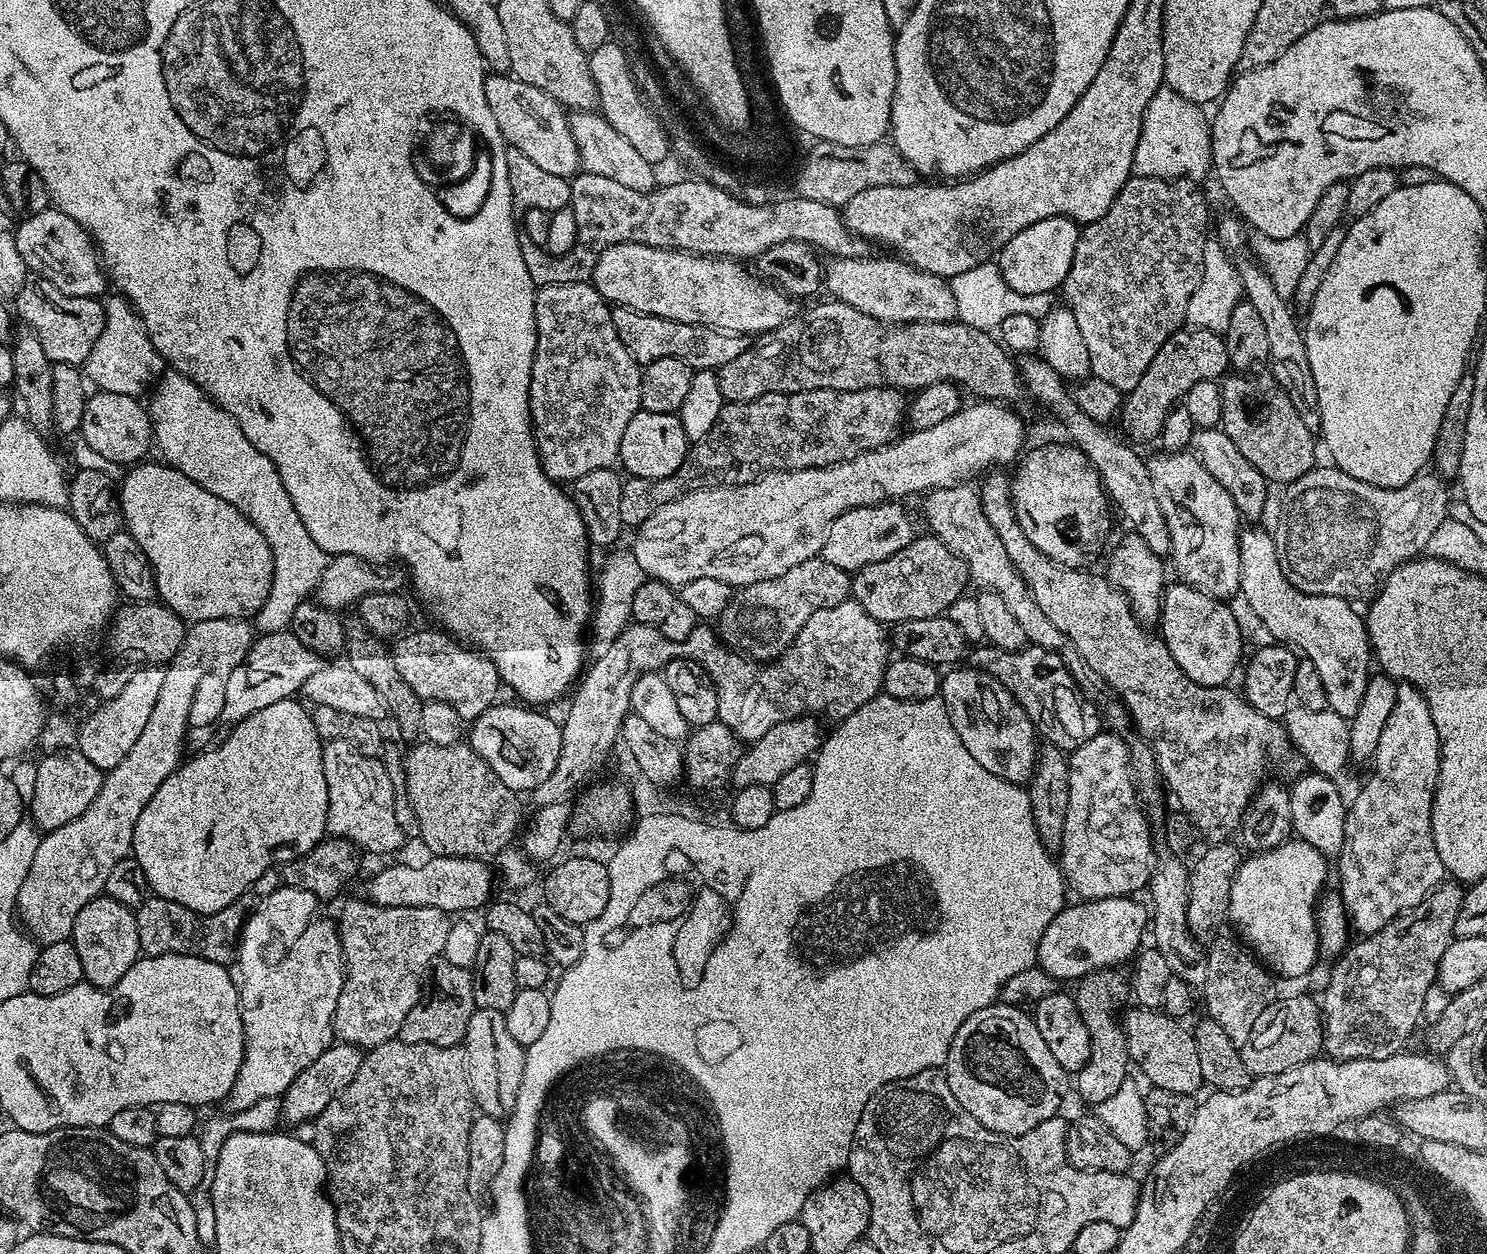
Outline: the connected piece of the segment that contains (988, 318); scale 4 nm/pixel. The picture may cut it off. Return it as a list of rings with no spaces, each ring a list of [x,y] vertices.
[[[988,261],[974,266],[965,273],[956,274],[949,279],[951,293],[954,294],[955,310],[957,319],[966,325],[974,326],[975,329],[993,331],[1009,315],[1026,313],[1028,315],[1042,318],[1051,312],[1056,301],[1053,295],[1040,296],[1018,296],[1012,293],[1004,279],[1001,278],[1001,270],[995,261]]]

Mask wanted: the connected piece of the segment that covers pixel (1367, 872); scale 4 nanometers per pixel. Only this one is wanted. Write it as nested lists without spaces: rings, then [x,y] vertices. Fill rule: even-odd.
[[[1401,683],[1396,689],[1394,710],[1391,712],[1390,718],[1386,718],[1386,726],[1382,726],[1382,738],[1378,738],[1378,750],[1371,761],[1371,768],[1372,773],[1369,774],[1368,781],[1364,784],[1364,789],[1353,800],[1351,797],[1348,804],[1346,838],[1338,857],[1338,863],[1340,863],[1340,887],[1338,887],[1338,893],[1344,901],[1351,927],[1355,931],[1357,928],[1361,937],[1366,937],[1378,930],[1382,930],[1382,926],[1386,926],[1391,920],[1396,919],[1401,912],[1406,912],[1408,909],[1418,906],[1435,888],[1440,887],[1446,876],[1442,866],[1442,858],[1438,858],[1438,850],[1434,850],[1434,834],[1432,833],[1432,803],[1434,802],[1436,783],[1440,773],[1440,739],[1438,738],[1438,730],[1434,726],[1434,718],[1430,718],[1430,706],[1426,702],[1426,698],[1412,684]]]

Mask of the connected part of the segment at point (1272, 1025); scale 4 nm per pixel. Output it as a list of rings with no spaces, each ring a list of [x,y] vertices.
[[[1288,996],[1277,998],[1262,1014],[1258,1014],[1258,1022],[1254,1022],[1254,1030],[1250,1030],[1250,1038],[1239,1045],[1242,1062],[1246,1062],[1249,1077],[1282,1074],[1286,1070],[1294,1070],[1307,1060],[1315,1060],[1321,1055],[1324,1046],[1324,1026],[1322,1012],[1308,996]]]

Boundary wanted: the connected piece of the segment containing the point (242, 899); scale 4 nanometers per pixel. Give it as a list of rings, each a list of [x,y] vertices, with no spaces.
[[[273,870],[262,874],[262,878],[258,878],[258,882],[254,882],[249,891],[230,902],[226,910],[218,910],[214,914],[198,914],[178,902],[170,902],[155,894],[149,895],[148,900],[135,909],[141,953],[146,956],[182,954],[206,958],[225,966],[231,965],[240,947],[240,933],[244,930],[244,921],[248,919],[250,910],[255,909],[258,902],[263,902],[267,896],[274,894],[274,890],[282,887],[278,873],[279,871]]]

